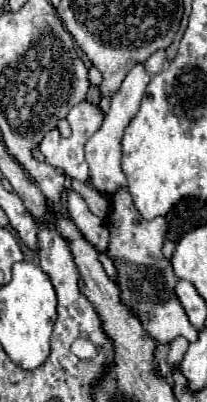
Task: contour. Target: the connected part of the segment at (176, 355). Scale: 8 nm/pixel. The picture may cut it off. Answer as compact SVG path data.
M183 336L175 338L175 340L169 344L169 356L167 356L167 362L169 362L169 364L181 362L183 354L187 352L187 346L189 346L189 342L187 342Z

